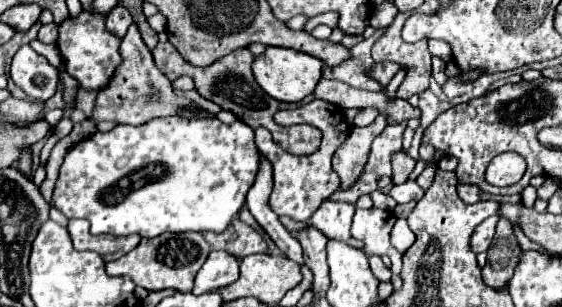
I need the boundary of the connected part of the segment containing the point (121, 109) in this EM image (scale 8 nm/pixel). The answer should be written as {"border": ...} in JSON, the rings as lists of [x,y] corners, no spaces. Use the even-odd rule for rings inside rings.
{"border":[[[135,22],[129,26],[129,30],[121,42],[121,56],[123,56],[123,62],[117,68],[113,82],[109,82],[109,86],[97,94],[95,108],[91,114],[91,120],[95,124],[103,122],[103,120],[111,120],[117,124],[139,126],[141,122],[147,122],[149,118],[173,116],[173,114],[177,114],[179,106],[193,106],[191,100],[175,96],[169,80],[161,74],[161,70],[157,70],[151,50],[143,42]]]}

